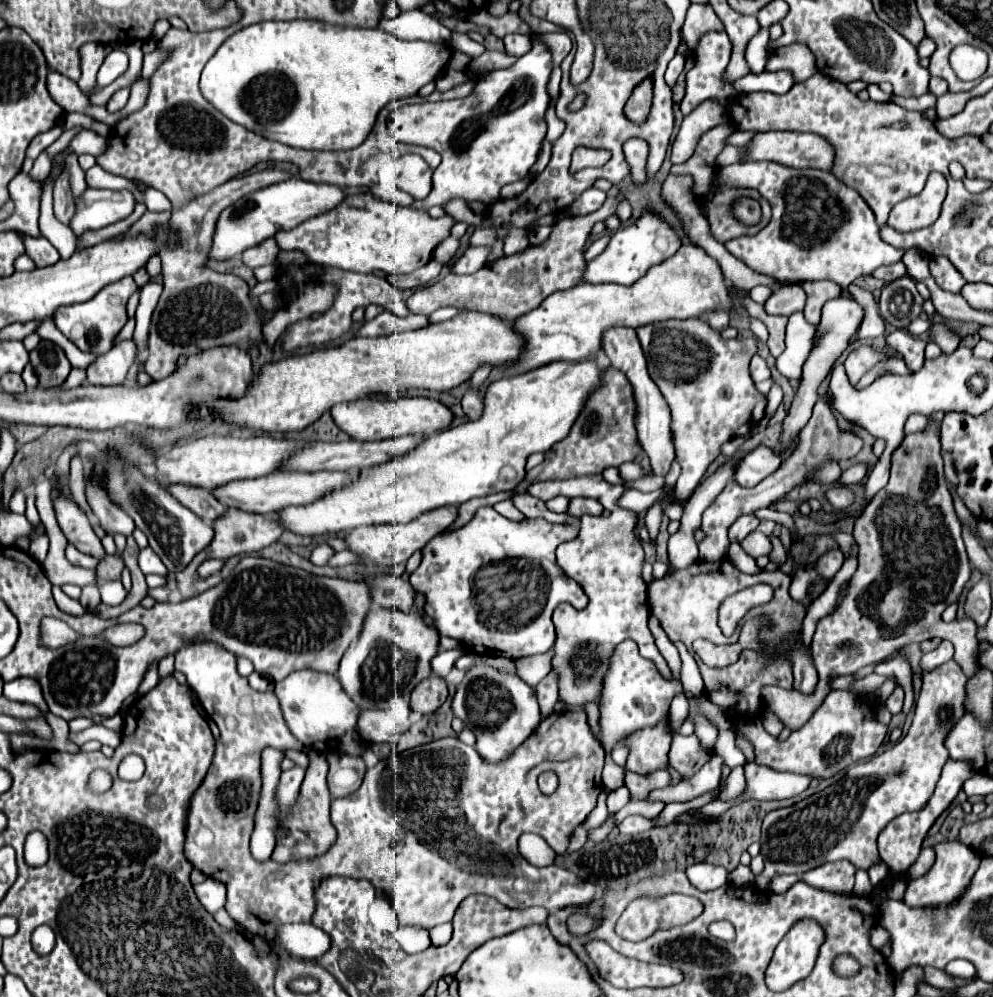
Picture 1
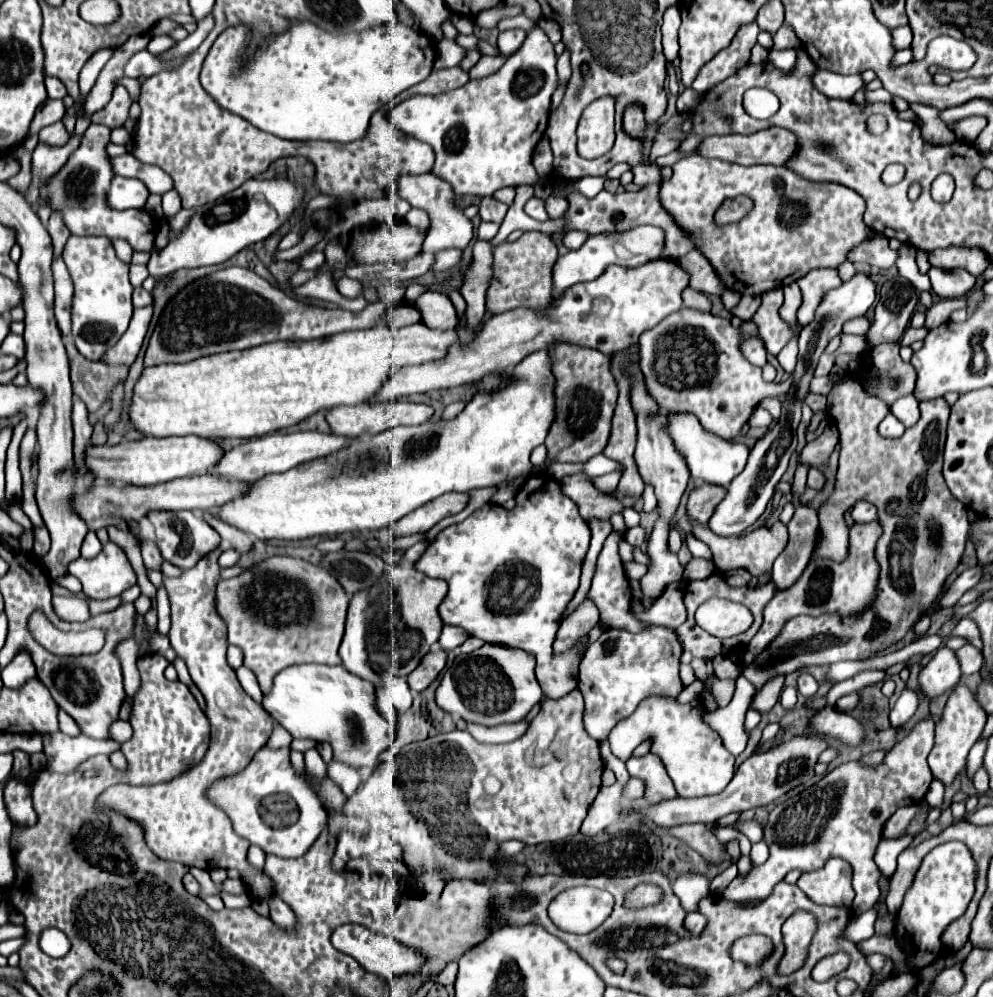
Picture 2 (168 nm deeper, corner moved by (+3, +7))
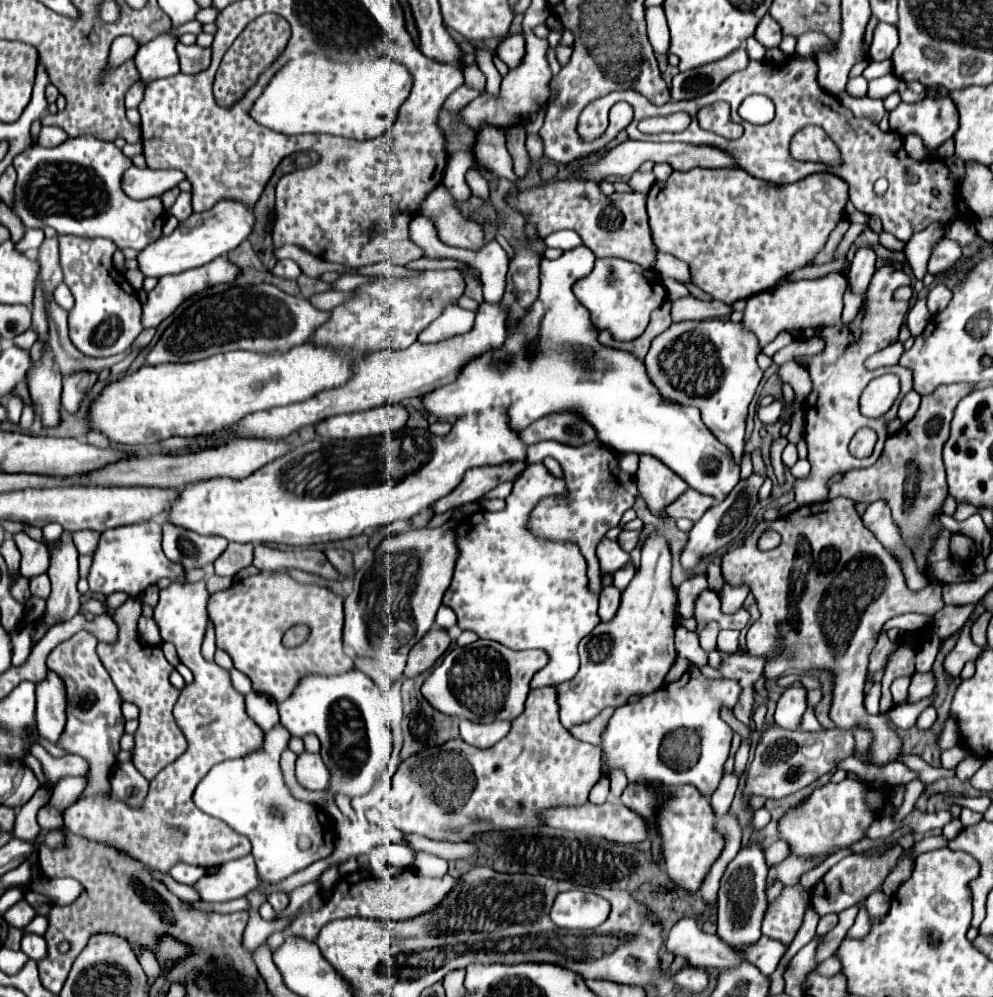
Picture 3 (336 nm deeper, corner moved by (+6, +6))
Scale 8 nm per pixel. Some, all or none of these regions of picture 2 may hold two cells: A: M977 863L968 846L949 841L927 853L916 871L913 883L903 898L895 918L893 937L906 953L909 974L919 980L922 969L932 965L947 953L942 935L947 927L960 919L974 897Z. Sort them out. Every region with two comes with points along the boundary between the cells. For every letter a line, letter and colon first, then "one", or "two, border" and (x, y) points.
A: one

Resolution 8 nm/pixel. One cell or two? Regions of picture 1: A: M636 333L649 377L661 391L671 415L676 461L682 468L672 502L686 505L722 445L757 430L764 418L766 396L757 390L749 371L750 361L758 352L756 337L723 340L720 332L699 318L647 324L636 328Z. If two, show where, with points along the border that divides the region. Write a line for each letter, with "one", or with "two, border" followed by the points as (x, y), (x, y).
A: one

